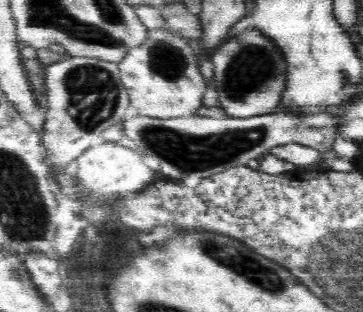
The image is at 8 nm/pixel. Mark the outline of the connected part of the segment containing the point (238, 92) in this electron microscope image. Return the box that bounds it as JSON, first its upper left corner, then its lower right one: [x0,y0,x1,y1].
[211,28,286,118]

